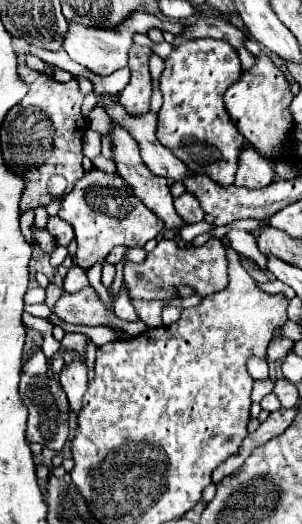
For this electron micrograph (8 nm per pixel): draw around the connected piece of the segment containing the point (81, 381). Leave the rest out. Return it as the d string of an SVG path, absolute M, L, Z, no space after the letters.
M79 353L73 355L71 363L63 365L61 373L59 373L59 383L69 399L69 407L79 413L79 407L81 407L81 397L85 395L87 391L87 367L81 359Z

